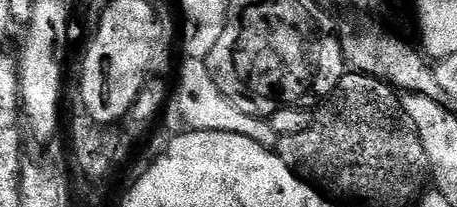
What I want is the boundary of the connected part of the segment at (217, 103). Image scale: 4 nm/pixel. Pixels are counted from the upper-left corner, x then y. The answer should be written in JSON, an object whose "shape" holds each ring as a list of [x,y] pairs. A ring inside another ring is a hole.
{"shape":[[[185,58],[181,66],[181,83],[175,86],[175,98],[177,94],[177,110],[181,113],[184,124],[190,130],[210,130],[211,132],[235,132],[239,136],[247,136],[251,140],[255,140],[255,144],[260,146],[276,147],[278,135],[269,127],[268,121],[264,118],[256,118],[247,112],[243,112],[239,108],[235,108],[235,104],[231,104],[231,100],[227,100],[227,96],[223,96],[223,92],[219,92],[219,88],[215,84],[215,80],[209,75],[208,65],[200,58]]]}

